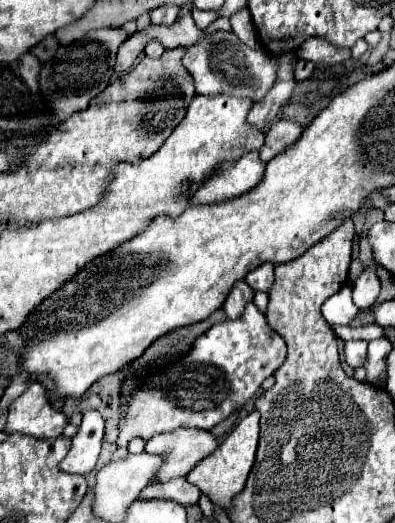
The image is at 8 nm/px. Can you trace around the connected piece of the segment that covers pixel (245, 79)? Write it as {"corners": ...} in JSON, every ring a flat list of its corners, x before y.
{"corners":[[214,32,196,46,188,48,182,62,194,78,196,94,232,94,236,98,252,98,252,102,260,102,260,98,264,98,264,94,272,88,272,82,276,82,278,56,270,56,262,48,248,48,234,32]]}

